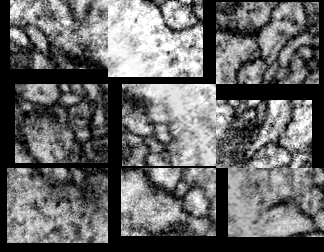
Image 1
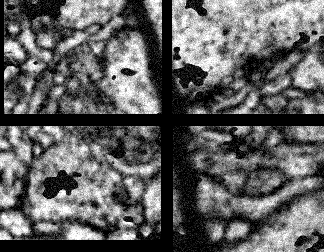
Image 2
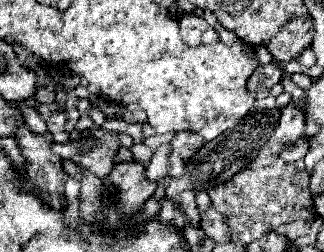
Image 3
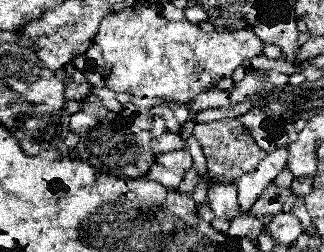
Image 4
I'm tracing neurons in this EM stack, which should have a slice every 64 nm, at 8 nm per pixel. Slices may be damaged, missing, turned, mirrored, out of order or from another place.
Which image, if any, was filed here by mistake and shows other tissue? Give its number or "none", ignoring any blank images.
none

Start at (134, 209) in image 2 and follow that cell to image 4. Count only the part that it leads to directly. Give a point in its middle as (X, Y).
(223, 198)

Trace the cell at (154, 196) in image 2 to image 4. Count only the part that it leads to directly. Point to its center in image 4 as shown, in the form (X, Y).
(175, 159)

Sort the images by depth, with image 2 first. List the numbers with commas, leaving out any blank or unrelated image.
2, 3, 1, 4

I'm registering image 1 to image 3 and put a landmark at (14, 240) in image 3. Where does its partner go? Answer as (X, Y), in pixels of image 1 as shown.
(25, 237)

